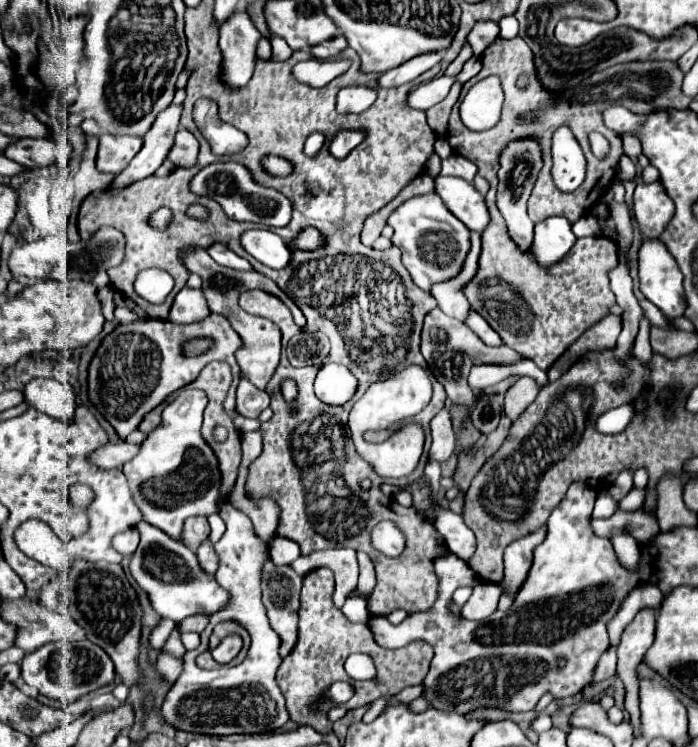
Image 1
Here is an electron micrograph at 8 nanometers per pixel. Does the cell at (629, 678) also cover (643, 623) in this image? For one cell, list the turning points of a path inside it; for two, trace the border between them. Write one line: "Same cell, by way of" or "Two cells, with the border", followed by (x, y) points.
Same cell, by way of (629, 649)

